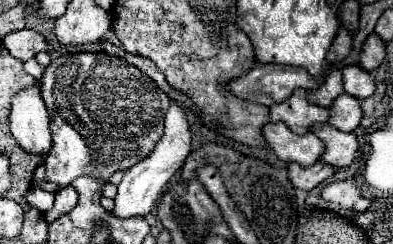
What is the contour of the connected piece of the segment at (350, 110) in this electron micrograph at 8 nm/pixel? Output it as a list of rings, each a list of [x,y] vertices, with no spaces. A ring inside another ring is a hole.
[[[342,94],[338,96],[338,100],[334,100],[334,104],[330,106],[330,124],[338,126],[344,132],[354,132],[362,120],[362,108],[360,102],[354,96]]]

